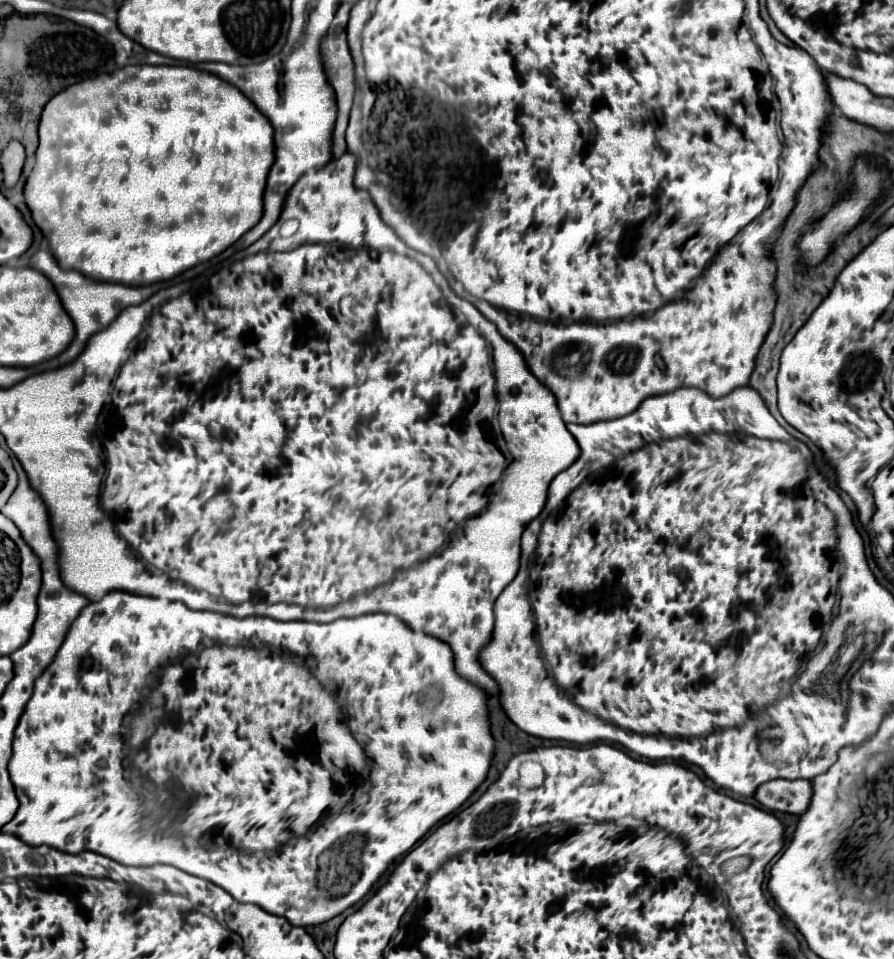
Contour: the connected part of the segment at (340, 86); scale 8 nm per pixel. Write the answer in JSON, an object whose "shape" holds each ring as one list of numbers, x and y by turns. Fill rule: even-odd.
{"shape":[[343,3,339,7,339,11,335,13,335,19,331,23,331,31,327,33,327,37,323,39,323,45,321,45,323,63,327,65,327,75,331,75,331,85,335,85,337,101,339,101,339,117,337,117,337,123,335,123,335,133,333,133,333,159,341,157,347,151,345,129,347,129,351,105,353,105,353,99,355,99,355,63,353,63,349,45,347,45,347,21,349,21,351,7,353,7,353,3]]}

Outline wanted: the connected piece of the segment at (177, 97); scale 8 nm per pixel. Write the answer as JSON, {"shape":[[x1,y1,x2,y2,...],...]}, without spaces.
{"shape":[[133,65,109,75,79,81,61,93,53,95,43,109,39,123,39,147,35,153,35,167,27,177,25,201,33,213,33,221,51,243,51,251,63,269,75,269,95,281,119,281,123,285,151,285,167,281,195,265,211,261,227,247,231,247,255,221,263,215,263,196,267,173,275,163,275,129,271,121,257,109,251,99,235,85,221,77,191,67,153,67]]}

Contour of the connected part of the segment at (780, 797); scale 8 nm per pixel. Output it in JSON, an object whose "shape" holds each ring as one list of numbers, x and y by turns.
{"shape":[[773,779,755,791,755,799,771,811,801,815,811,799,811,783,803,779]]}

